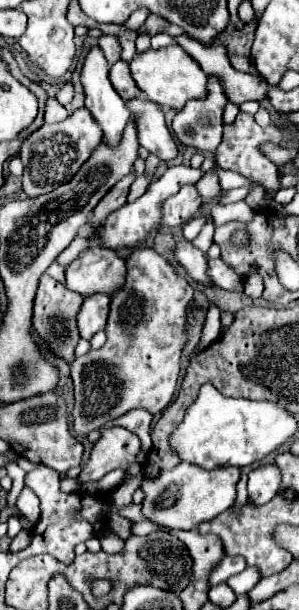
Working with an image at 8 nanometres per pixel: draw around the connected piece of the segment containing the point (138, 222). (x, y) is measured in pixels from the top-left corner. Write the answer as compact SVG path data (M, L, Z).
M185 165L167 169L157 181L151 181L151 185L147 187L147 191L139 199L135 199L133 203L125 203L117 211L109 213L105 221L89 227L87 235L91 239L97 239L101 247L113 249L113 251L127 249L127 247L139 247L141 243L145 243L147 235L153 229L159 229L161 227L161 205L163 205L163 201L167 197L171 197L173 193L177 193L185 183L197 183L201 175L203 175L201 169L193 169L193 167L185 167Z

